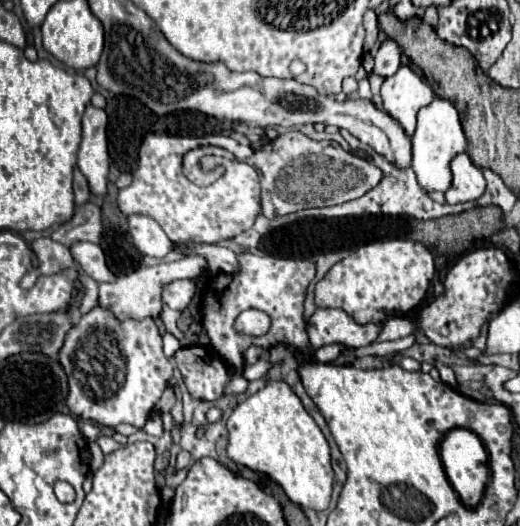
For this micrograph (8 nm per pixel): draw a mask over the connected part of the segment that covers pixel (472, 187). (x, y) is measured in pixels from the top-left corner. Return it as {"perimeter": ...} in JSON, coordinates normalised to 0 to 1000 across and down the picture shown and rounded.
{"perimeter":[[[900,291],[877,295],[873,310],[865,310],[865,321],[869,321],[869,352],[865,352],[865,363],[854,367],[865,390],[915,382],[931,367],[935,344],[927,337],[923,317],[915,317],[904,306]]]}

